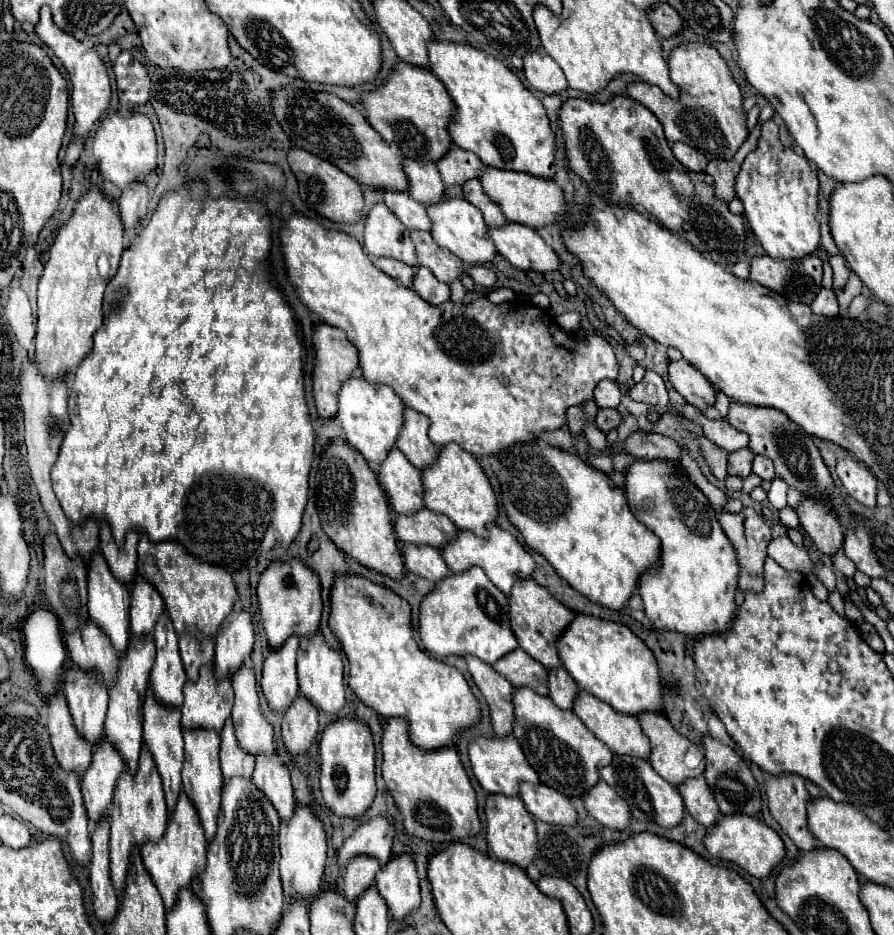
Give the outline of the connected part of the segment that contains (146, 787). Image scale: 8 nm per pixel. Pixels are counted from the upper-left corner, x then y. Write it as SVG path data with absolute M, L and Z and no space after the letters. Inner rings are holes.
M142 745L142 753L138 759L138 769L136 773L130 773L126 767L116 781L114 787L114 799L112 799L112 815L110 815L110 871L112 871L112 883L118 893L122 893L122 885L126 883L126 869L128 869L128 857L130 849L134 845L142 845L144 841L158 841L166 829L168 823L168 809L164 801L164 789L162 789L162 779L160 773L154 765L152 753Z

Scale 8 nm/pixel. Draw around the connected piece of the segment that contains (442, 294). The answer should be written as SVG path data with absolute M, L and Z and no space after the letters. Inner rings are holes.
M420 267L420 269L416 271L414 291L416 291L422 299L426 299L430 305L434 305L434 303L444 303L444 301L450 299L450 287L448 287L446 283L438 281L438 279L430 273L430 269L426 269L426 267Z

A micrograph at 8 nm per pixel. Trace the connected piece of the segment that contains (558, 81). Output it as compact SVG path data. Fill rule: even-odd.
M536 51L524 57L524 75L542 93L560 93L568 89L568 81L556 61L546 51Z

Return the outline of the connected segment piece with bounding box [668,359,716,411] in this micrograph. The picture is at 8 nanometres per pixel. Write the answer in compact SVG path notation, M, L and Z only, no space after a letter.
M680 359L680 361L674 361L668 365L668 373L670 373L670 381L672 381L674 389L690 405L698 407L700 411L714 405L716 391L712 387L712 383L696 367L692 367L684 359Z

